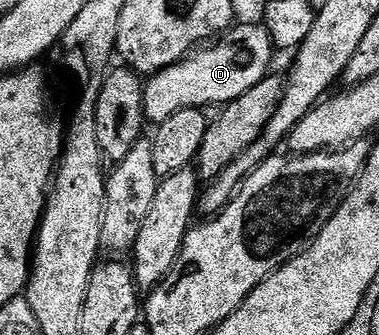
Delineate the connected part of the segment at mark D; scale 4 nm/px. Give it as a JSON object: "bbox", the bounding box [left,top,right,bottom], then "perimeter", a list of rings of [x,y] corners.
{"bbox":[143,23,277,123],"perimeter":[[[236,23],[210,47],[200,48],[176,65],[165,67],[160,73],[152,73],[146,78],[143,87],[144,118],[158,123],[169,119],[169,115],[174,115],[176,111],[206,110],[207,105],[222,107],[233,99],[241,99],[249,87],[257,87],[257,83],[272,72],[271,56],[276,53],[277,48],[265,24]]]}

